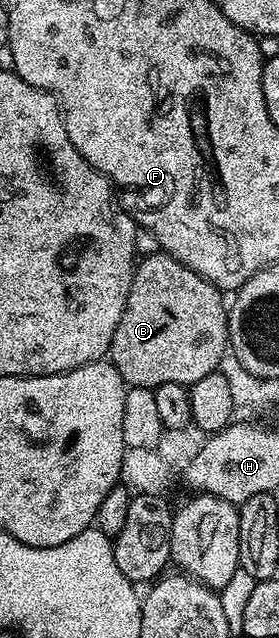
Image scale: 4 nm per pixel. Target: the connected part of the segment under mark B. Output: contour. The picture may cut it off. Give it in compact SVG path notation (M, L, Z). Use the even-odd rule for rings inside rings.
M146 254L136 263L133 271L133 279L131 280L131 288L127 292L127 304L123 308L123 316L119 316L119 328L115 328L115 336L109 345L108 357L111 359L113 366L119 372L119 376L125 381L126 387L142 386L148 390L153 390L159 384L183 384L190 387L193 383L203 380L203 376L214 373L218 369L217 366L221 362L221 357L227 354L230 349L229 345L229 312L227 302L223 299L222 291L216 286L212 286L203 276L199 276L195 272L191 272L191 268L187 268L179 260L172 258L170 254Z

